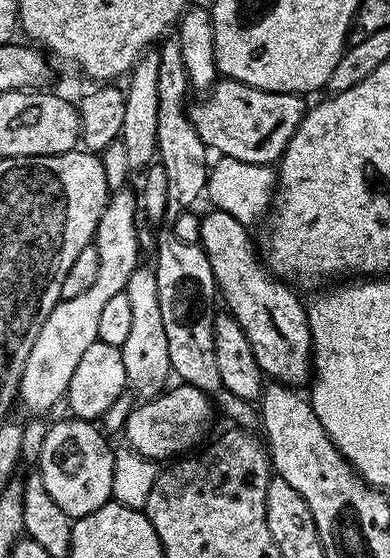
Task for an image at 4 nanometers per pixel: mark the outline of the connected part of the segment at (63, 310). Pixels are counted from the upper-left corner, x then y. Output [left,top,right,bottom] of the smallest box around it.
[17,190,140,414]

